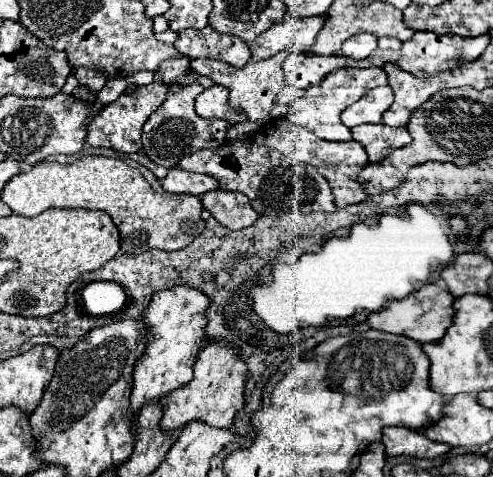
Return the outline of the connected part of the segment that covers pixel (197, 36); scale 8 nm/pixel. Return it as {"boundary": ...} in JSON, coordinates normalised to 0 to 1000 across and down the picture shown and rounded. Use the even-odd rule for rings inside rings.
{"boundary":[[[426,52],[414,61],[373,61],[361,69],[353,99],[389,124],[426,119],[471,140],[495,140],[507,124],[503,94],[479,73],[442,73]]]}

